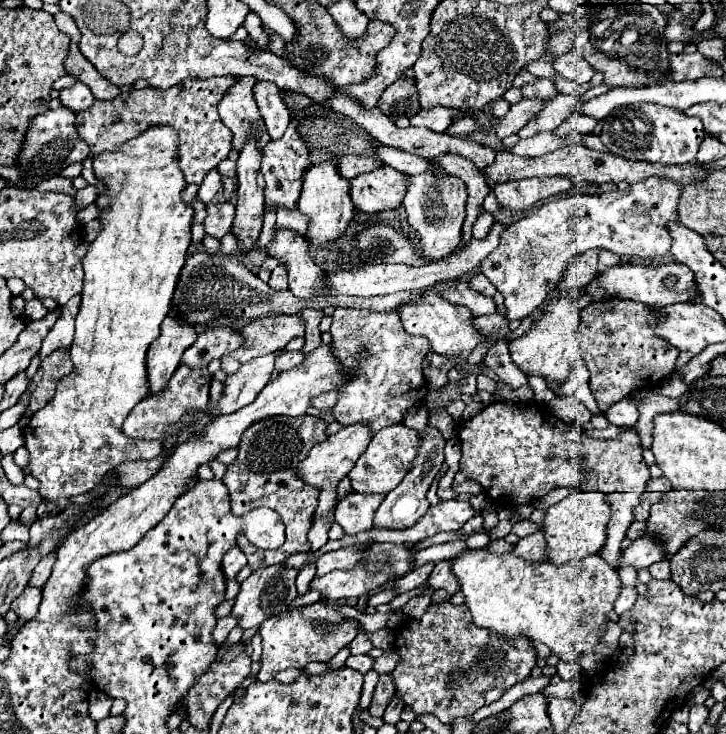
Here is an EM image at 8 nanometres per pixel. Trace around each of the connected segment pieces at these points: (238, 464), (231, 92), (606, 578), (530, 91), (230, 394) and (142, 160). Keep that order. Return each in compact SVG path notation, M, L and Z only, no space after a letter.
M312 415L266 417L258 423L252 423L242 433L242 439L238 445L238 457L234 459L234 463L228 465L222 477L224 485L230 491L232 513L240 517L252 509L268 507L268 509L274 509L286 525L286 541L278 549L258 549L242 533L236 537L238 547L248 557L248 565L252 567L252 571L274 563L282 563L290 555L310 549L310 541L306 535L312 527L312 515L318 505L320 489L312 487L310 483L298 477L298 463L300 459L304 459L304 455L308 455L308 451L316 443L324 439L328 439L326 421Z
M238 77L236 83L226 91L228 95L224 95L218 105L220 119L234 133L232 145L238 151L242 149L246 135L254 127L252 123L256 123L256 129L258 129L256 135L260 139L260 149L270 141L270 137L264 131L264 123L262 123L262 117L258 113L258 107L256 107L254 95L252 95L252 87L256 81L258 81L256 77Z
M488 547L482 549L464 549L462 555L450 559L452 573L458 577L462 585L462 593L466 597L466 605L472 613L472 619L478 627L488 627L508 639L528 637L530 641L540 641L550 647L552 655L560 661L576 661L582 653L592 653L594 647L602 641L608 613L614 609L614 601L622 591L622 583L618 571L612 569L600 555L592 559L582 559L580 563L554 565L552 561L532 563L520 559L512 553L496 555Z
M538 79L532 85L524 85L522 93L524 93L524 99L542 99L542 101L546 101L546 99L556 97L558 89L556 89L554 81L550 81L550 79Z
M286 347L244 363L244 367L240 367L238 375L228 377L228 381L224 383L226 393L218 405L218 413L226 415L226 413L232 413L244 405L252 403L252 399L256 399L256 395L270 381L270 375L274 371L274 361L282 353L286 353Z
M166 125L150 127L146 133L124 143L118 153L104 151L94 157L94 173L104 181L108 191L96 199L96 203L104 209L100 215L104 227L90 243L90 249L82 259L86 277L80 311L76 315L76 335L70 345L74 369L70 375L58 381L54 397L30 417L24 429L24 447L30 453L28 467L30 473L40 481L38 491L42 499L60 507L72 505L70 497L94 489L94 483L102 483L120 463L140 459L150 461L160 455L160 441L126 437L122 433L122 423L134 405L150 395L146 353L150 343L160 335L164 317L168 317L172 295L190 247L192 209L180 199L180 191L186 187L186 181L182 171L176 167L174 157L176 131Z

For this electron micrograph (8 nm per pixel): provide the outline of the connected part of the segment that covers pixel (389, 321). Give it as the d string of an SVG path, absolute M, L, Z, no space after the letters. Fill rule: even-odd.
M336 309L332 315L330 333L334 339L336 355L354 375L348 385L338 389L340 399L332 413L336 421L342 425L364 421L372 427L372 431L402 423L404 411L422 401L428 393L428 385L422 375L422 361L430 351L428 341L424 337L408 335L396 311L372 313L364 309ZM360 347L366 347L370 355L358 367L354 355Z

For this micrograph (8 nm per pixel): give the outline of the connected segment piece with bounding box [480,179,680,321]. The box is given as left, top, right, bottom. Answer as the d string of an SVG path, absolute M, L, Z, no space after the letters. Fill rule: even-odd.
M646 179L644 183L636 183L626 187L624 191L616 189L610 193L598 195L562 195L546 201L534 213L514 221L502 235L500 245L482 261L482 273L494 283L494 287L504 295L506 319L524 319L532 311L536 311L548 297L548 293L558 285L568 265L576 259L576 255L588 249L608 249L616 255L624 255L630 259L656 259L668 257L672 237L668 235L666 223L678 219L676 215L676 199L680 197L680 187L668 183L666 179Z

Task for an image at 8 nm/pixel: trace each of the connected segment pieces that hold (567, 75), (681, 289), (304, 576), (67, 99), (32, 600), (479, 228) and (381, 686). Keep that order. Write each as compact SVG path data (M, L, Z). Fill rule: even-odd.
M570 51L570 53L564 53L564 55L556 57L552 65L566 81L576 81L580 85L588 83L594 75L592 65L576 51Z
M664 263L664 265L614 265L600 273L596 283L610 295L620 295L624 299L640 301L650 307L668 307L674 303L690 303L698 293L696 275L684 263Z
M308 565L300 571L300 575L298 575L298 593L300 593L300 595L304 595L304 593L306 593L306 591L304 591L304 587L314 579L314 575L316 575L316 571L314 571L312 567L308 567Z
M76 83L76 85L66 87L66 89L60 91L60 101L62 101L62 105L66 105L68 109L78 113L78 111L90 109L94 105L94 95L92 95L88 85Z
M26 587L24 593L12 601L12 611L20 619L28 621L28 619L32 619L32 615L36 615L38 605L40 605L40 589L38 587Z
M484 207L480 209L480 217L476 219L474 227L472 227L472 237L482 237L484 233L488 233L488 227L492 227L494 223L494 215L484 211Z
M390 673L380 675L378 685L376 685L376 691L374 691L372 705L370 705L370 715L372 715L372 717L382 717L382 713L384 713L384 709L386 709L386 705L390 703L390 699L392 699L394 693L396 693L396 689L394 689L392 675L390 675Z

